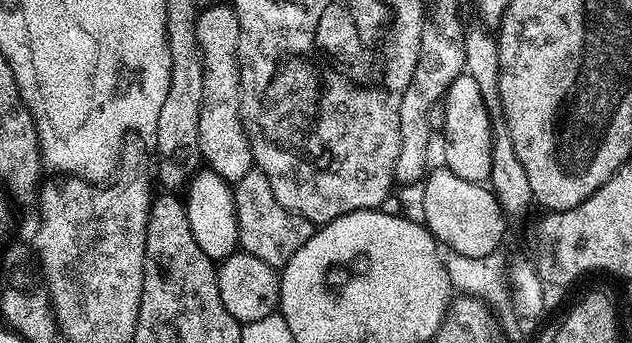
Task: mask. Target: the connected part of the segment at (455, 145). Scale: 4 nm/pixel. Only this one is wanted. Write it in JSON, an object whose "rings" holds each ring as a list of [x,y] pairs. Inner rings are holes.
{"rings":[[[462,74],[448,85],[444,105],[444,138],[446,148],[443,149],[445,167],[456,177],[464,177],[464,181],[485,184],[492,173],[492,133],[490,118],[484,109],[484,100],[480,98],[480,89],[471,75]]]}

